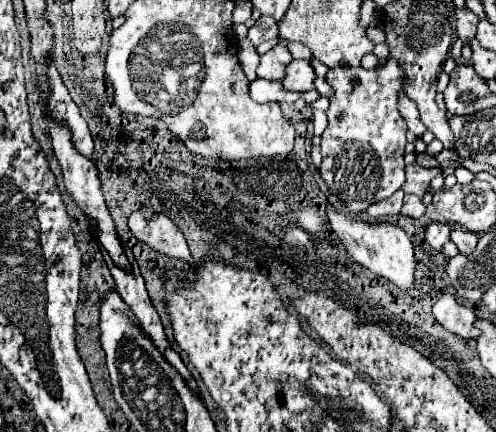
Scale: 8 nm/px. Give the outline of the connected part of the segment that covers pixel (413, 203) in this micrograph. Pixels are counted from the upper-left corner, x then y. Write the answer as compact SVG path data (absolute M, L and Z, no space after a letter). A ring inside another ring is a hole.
M406 195L406 197L404 197L402 215L412 217L412 219L418 219L418 217L424 215L424 211L426 211L426 207L424 207L424 203L422 203L420 197L416 197L416 195Z

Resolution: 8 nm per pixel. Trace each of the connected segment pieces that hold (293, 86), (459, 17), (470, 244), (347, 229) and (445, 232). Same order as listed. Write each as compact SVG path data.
M294 59L286 65L286 77L280 81L286 91L310 91L314 85L314 69L308 65L306 59Z
M456 9L456 33L464 45L472 45L476 39L478 17L468 9Z
M458 227L458 229L452 231L452 241L460 249L460 253L470 255L476 249L476 245L478 245L478 235L472 235L470 231L464 231L464 229Z
M332 207L328 209L328 219L330 219L332 231L336 231L338 239L342 241L342 245L346 247L346 251L352 255L352 259L356 263L360 263L368 271L372 267L374 269L372 273L388 279L402 291L410 291L414 287L414 281L416 281L416 277L414 277L414 267L416 267L414 247L412 247L410 237L400 227L390 225L390 223L364 225L364 221L360 221L356 217L346 217L338 211L334 211Z
M430 223L426 227L426 241L432 249L442 249L442 245L450 239L450 227L444 223Z

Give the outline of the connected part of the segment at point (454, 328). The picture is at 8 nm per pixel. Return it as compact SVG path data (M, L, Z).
M442 295L434 307L432 313L436 317L436 321L452 331L454 335L462 337L462 339L476 339L478 337L478 329L474 327L476 323L476 313L470 305L462 305L458 301L458 297L454 295Z

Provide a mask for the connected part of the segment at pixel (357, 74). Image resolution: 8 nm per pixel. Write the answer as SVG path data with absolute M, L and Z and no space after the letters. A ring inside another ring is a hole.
M388 59L380 71L338 67L328 73L334 75L334 97L330 95L330 107L326 111L328 127L320 141L320 175L342 209L358 215L372 203L390 197L404 183L408 127L396 109L396 93L404 77L394 59ZM370 119L372 123L368 123Z

